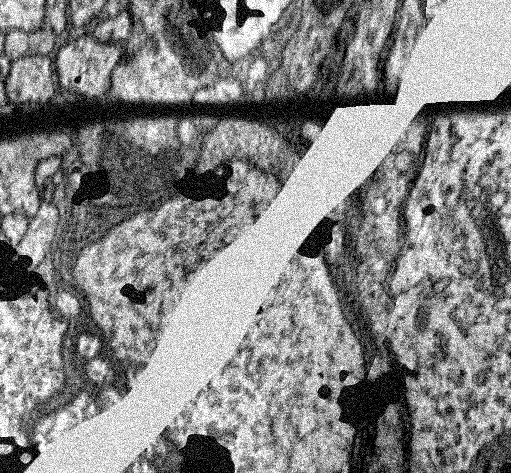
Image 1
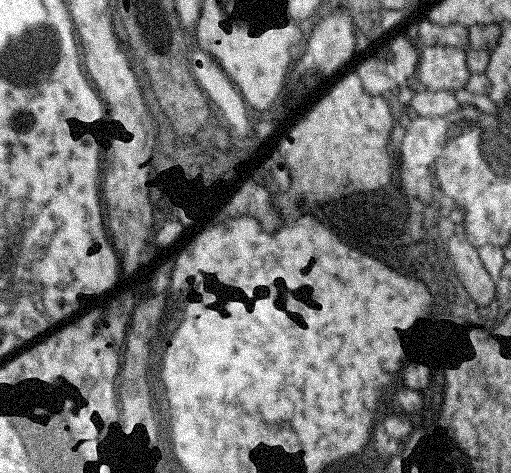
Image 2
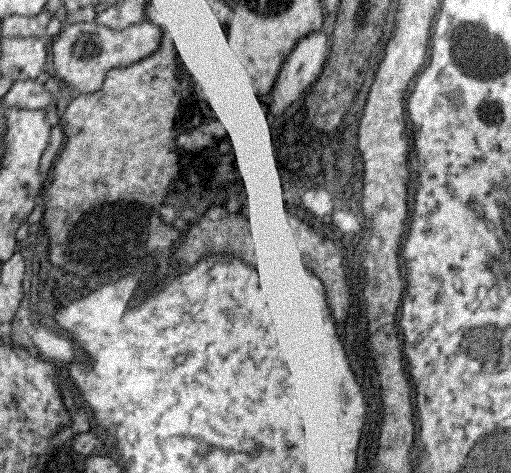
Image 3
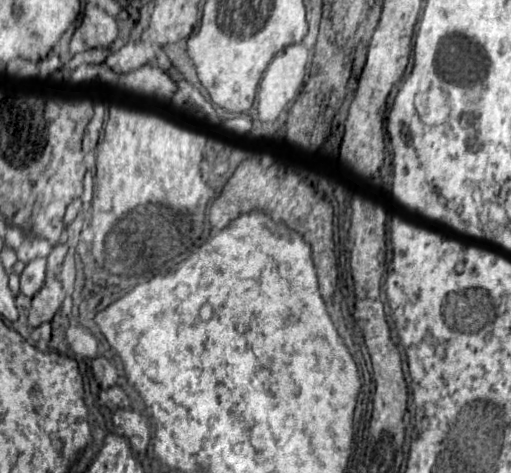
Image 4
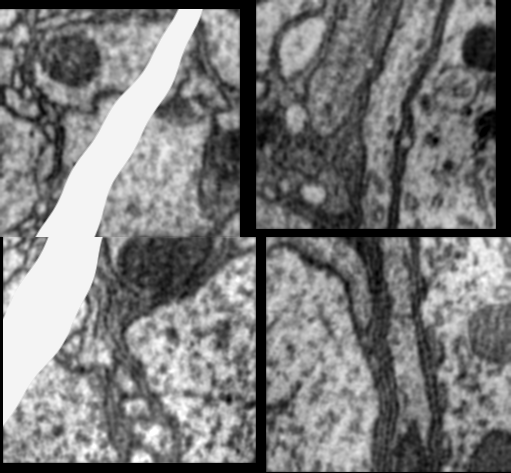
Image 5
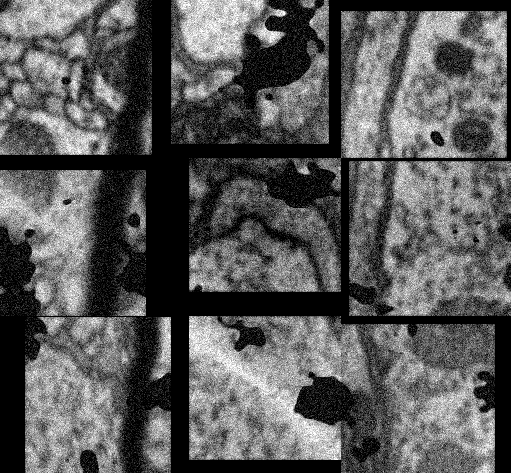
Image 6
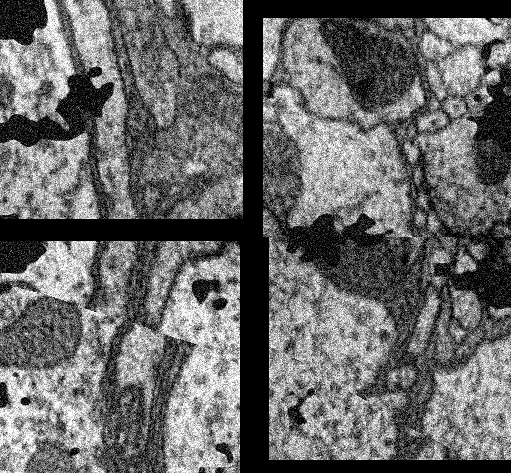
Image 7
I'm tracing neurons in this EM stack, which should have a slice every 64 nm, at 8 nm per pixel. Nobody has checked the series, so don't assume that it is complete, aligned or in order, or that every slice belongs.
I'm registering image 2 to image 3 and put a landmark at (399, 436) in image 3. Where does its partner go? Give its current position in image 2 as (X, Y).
(131, 396)

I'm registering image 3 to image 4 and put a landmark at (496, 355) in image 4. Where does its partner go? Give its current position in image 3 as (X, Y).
(509, 386)

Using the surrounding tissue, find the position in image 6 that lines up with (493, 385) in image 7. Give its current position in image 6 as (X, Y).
(57, 404)

